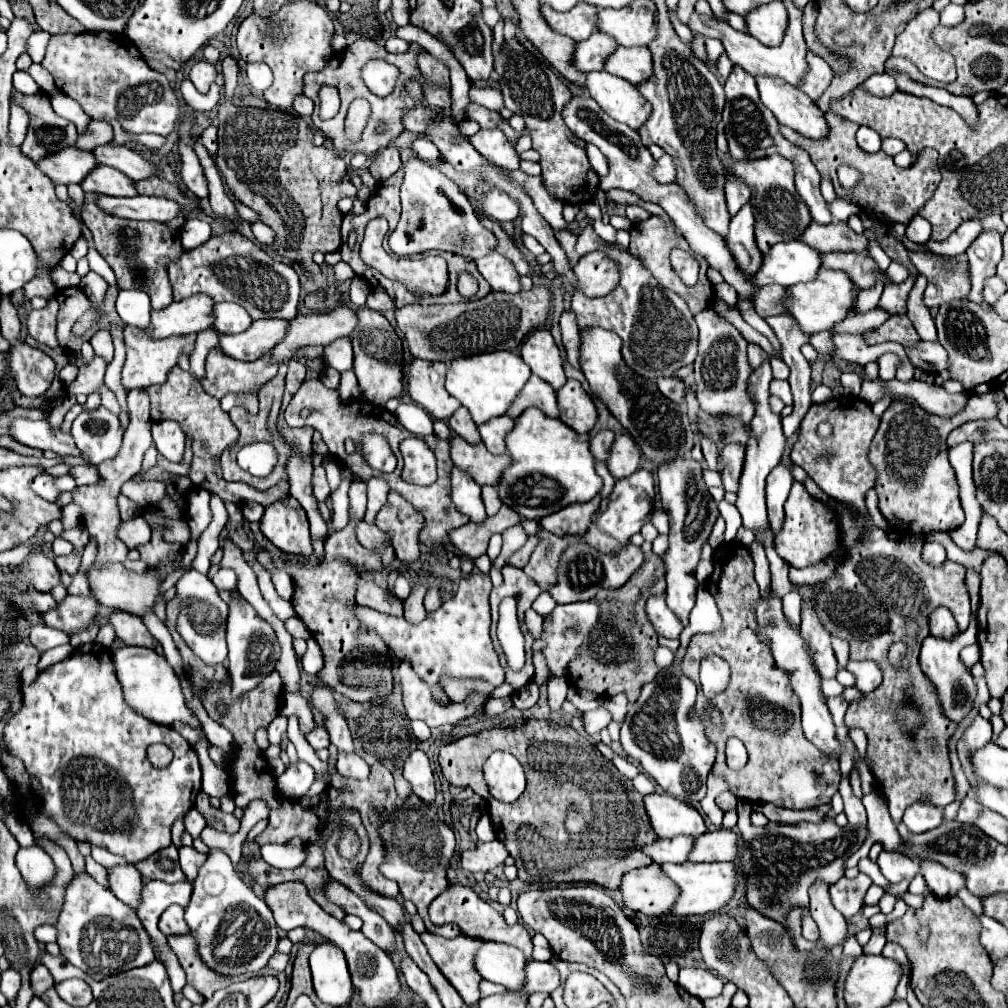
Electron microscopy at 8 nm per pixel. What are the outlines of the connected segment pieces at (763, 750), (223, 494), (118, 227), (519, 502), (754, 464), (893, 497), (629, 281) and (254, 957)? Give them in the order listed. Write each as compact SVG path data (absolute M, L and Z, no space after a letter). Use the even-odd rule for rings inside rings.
M742 544L722 546L716 554L718 566L709 578L708 590L716 598L718 612L722 616L722 630L712 634L694 634L688 652L682 660L682 672L698 686L700 662L708 656L720 656L730 664L730 686L718 694L712 704L722 712L724 728L706 728L708 740L716 746L716 774L724 776L730 790L750 802L772 802L776 806L806 810L820 804L828 804L838 792L840 768L838 760L824 756L812 742L806 740L800 726L800 700L792 690L790 674L780 670L774 662L770 646L758 638L756 606L758 584L754 580L754 560ZM730 736L744 740L748 748L748 762L742 770L730 770L724 758L724 746Z
M176 366L172 370L172 374L168 376L166 384L150 386L150 388L146 388L146 392L148 392L150 402L152 402L152 412L150 412L152 422L174 420L184 428L186 434L192 436L192 440L194 440L192 442L194 458L192 458L192 468L190 468L188 476L196 486L206 488L210 492L216 492L222 500L228 500L228 502L238 500L240 504L244 504L248 500L254 500L254 502L258 502L262 506L268 506L272 502L276 502L278 498L288 496L288 482L280 482L270 490L258 491L246 483L236 482L232 484L232 482L226 482L226 480L216 476L216 472L214 472L214 456L222 454L228 446L232 446L238 440L238 430L230 422L228 414L220 410L220 402L214 396L206 394L202 384L190 372L184 372L182 368Z
M86 192L84 194L84 206L80 210L82 222L90 228L94 236L96 250L102 254L102 258L110 264L110 268L116 274L118 286L120 288L140 288L144 290L152 304L172 304L172 286L168 280L168 268L166 264L160 262L160 258L176 258L184 252L180 234L172 228L168 228L162 222L140 222L140 220L128 220L128 218L118 218L112 214L106 214L96 200L100 194L96 192ZM126 250L126 254L122 254Z
M528 408L522 412L522 416L516 420L514 430L506 436L506 446L508 452L512 456L512 466L504 470L498 488L500 500L510 506L512 510L516 510L522 518L528 520L540 520L552 512L562 510L568 504L574 502L588 502L592 500L600 490L602 490L602 478L596 474L594 470L594 456L590 452L590 442L580 438L568 424L564 424L558 418L550 418L546 416L542 410L538 408ZM526 478L532 478L532 482L524 482Z
M766 358L748 378L748 392L754 400L756 406L756 414L750 422L750 440L746 446L746 462L744 462L744 470L742 470L742 478L740 478L740 490L738 490L738 500L736 500L736 508L742 514L742 522L746 528L750 530L764 530L768 528L768 516L766 516L766 494L764 494L764 486L766 486L766 476L770 474L770 470L782 460L784 454L784 446L786 446L786 438L782 434L782 424L780 424L780 416L772 412L770 408L770 390L768 384L772 380L772 368L770 368L770 358Z
M992 392L970 396L964 410L952 418L930 414L906 398L892 398L870 444L868 460L878 474L874 486L874 490L878 490L878 510L894 532L920 536L930 532L950 532L962 524L964 512L958 498L956 476L948 462L946 438L956 426L980 416L994 418L996 412L998 406Z
M606 248L606 252L620 264L622 282L604 298L588 298L576 282L572 282L572 310L578 316L578 328L600 326L616 332L624 342L622 356L626 364L648 380L672 376L678 368L692 364L698 354L698 328L686 302L676 292L660 286L650 270L632 254L616 248Z
M210 850L208 860L194 880L194 894L186 908L186 924L190 926L190 934L196 936L198 952L204 956L204 962L224 974L260 972L278 946L278 928L272 910L244 884L228 856L220 850Z

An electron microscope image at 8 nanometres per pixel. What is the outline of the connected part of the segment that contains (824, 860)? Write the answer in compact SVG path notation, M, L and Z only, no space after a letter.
M738 800L738 830L742 836L740 868L748 876L748 904L784 926L786 914L792 908L800 906L802 910L808 910L808 888L812 880L826 880L830 884L832 876L840 878L844 874L844 860L868 838L866 826L840 828L834 820L822 820L816 824L768 822L764 828L758 828L750 822L750 802L744 800Z

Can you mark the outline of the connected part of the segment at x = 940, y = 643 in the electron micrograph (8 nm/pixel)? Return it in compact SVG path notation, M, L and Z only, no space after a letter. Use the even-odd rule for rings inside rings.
M972 620L970 628L966 632L962 632L962 634L958 634L954 640L942 640L942 638L928 636L922 642L922 650L920 650L920 668L936 688L936 694L938 694L944 716L948 716L956 724L962 722L968 716L968 712L972 710L972 702L976 698L974 678L972 678L970 670L960 660L960 650L964 646L976 642L976 632L978 632L978 628L976 628L976 622Z

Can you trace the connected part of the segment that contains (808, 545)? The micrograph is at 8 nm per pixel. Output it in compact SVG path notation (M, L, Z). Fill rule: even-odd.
M796 482L792 486L792 492L786 500L786 520L784 520L784 528L782 532L776 536L776 552L780 554L780 558L784 558L790 566L794 568L806 568L812 564L818 564L822 560L826 560L828 556L832 556L840 544L840 532L838 532L838 516L836 512L812 498L806 488Z

